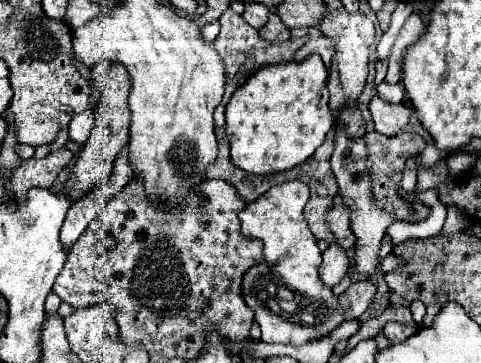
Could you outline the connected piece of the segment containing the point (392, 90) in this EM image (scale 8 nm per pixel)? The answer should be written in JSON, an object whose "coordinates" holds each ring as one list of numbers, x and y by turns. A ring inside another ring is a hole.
{"coordinates":[[383,81,383,83,377,87,377,91,383,93,383,97,387,97,387,101,391,101,391,103,401,103,401,101,405,99,405,89,403,89,401,83,389,85,389,83]]}

